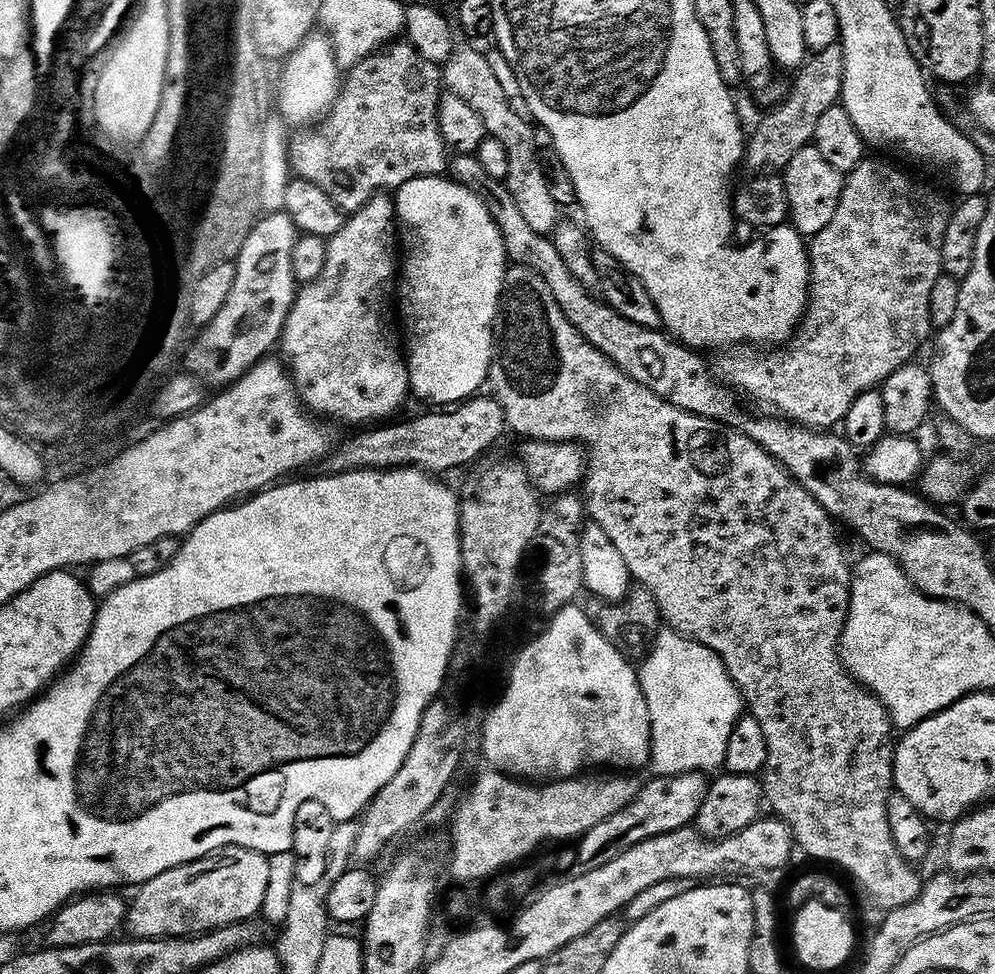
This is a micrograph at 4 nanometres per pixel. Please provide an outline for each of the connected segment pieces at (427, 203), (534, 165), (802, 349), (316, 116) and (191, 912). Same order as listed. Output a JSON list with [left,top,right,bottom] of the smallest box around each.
[[394,176,510,406],[443,47,562,237],[714,158,953,430],[279,34,342,126],[126,848,269,940]]

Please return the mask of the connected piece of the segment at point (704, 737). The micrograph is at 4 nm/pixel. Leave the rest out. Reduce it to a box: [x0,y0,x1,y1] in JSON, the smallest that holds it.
[638,630,746,776]

